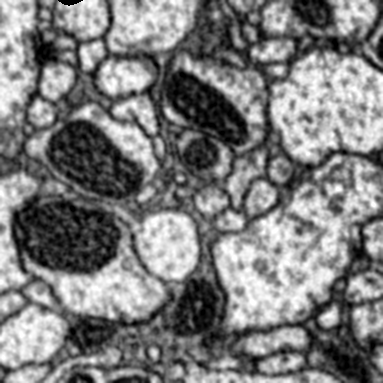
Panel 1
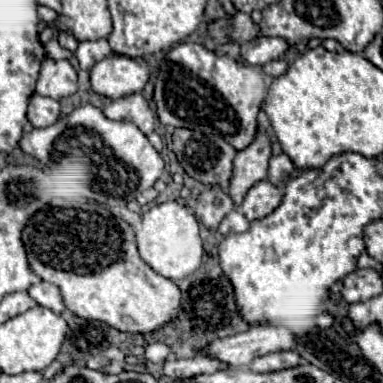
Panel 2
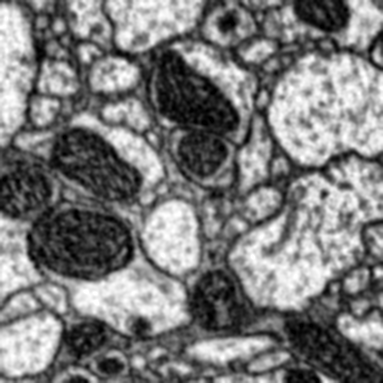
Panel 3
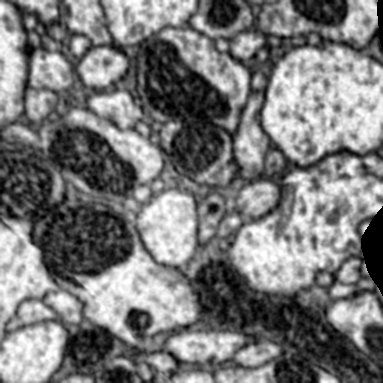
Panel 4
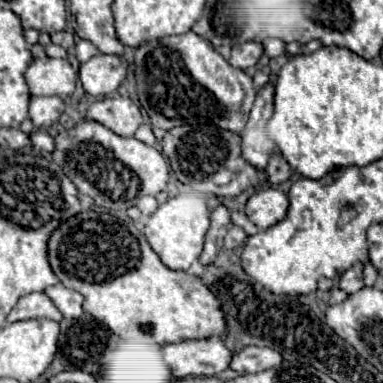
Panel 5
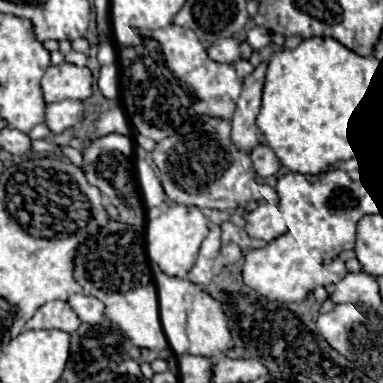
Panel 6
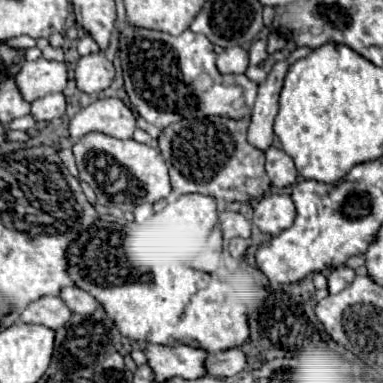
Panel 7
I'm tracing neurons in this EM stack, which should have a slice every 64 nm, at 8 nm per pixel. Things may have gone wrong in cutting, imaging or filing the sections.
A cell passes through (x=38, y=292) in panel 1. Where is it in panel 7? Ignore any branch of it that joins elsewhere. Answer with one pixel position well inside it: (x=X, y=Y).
(x=79, y=302)

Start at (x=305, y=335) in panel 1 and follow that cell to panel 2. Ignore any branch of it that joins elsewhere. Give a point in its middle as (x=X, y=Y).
(x=239, y=351)

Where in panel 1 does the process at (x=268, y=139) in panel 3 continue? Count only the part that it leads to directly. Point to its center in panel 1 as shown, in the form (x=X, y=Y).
(x=245, y=169)

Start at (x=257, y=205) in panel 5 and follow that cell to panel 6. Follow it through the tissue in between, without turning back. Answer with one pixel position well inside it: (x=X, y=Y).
(x=270, y=219)

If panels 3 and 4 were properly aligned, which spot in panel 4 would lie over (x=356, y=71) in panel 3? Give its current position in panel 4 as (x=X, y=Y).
(x=350, y=64)

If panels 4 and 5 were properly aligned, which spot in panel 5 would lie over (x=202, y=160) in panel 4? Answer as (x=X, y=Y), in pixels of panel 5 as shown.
(x=208, y=167)

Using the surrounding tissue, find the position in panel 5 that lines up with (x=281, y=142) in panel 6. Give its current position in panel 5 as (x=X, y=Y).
(x=295, y=149)

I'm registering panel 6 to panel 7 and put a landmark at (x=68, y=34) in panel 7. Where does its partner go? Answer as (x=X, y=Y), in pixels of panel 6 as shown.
(x=90, y=40)

